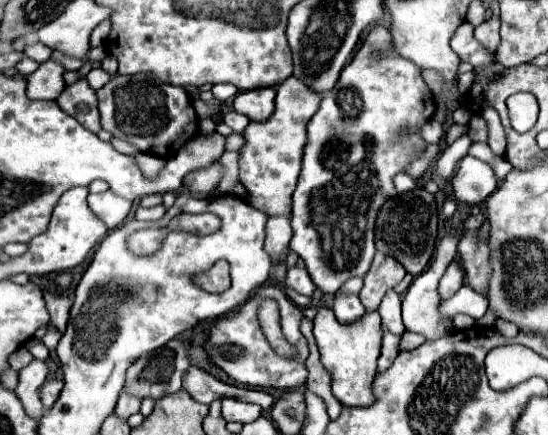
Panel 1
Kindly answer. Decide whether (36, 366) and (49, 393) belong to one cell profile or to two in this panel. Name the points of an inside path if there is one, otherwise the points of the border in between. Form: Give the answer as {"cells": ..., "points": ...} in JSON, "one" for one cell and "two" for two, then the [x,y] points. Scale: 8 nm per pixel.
{"cells":"two","points":[[45,411],[42,406],[39,389],[45,384],[45,382],[50,377]]}

